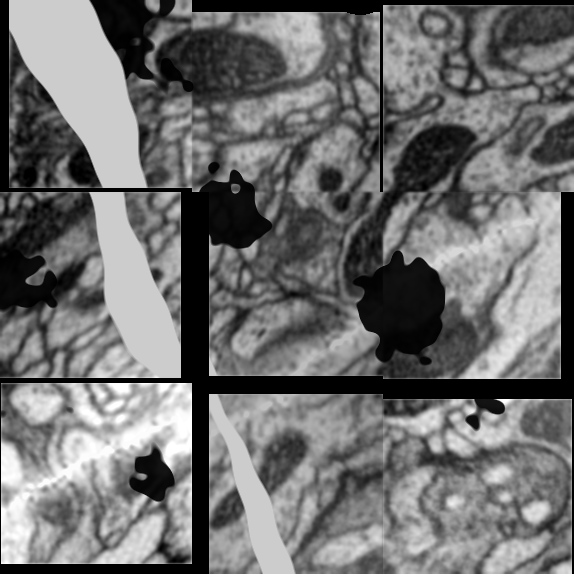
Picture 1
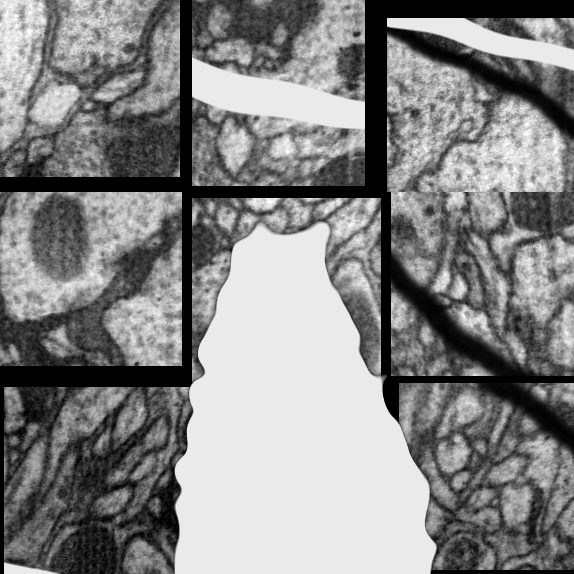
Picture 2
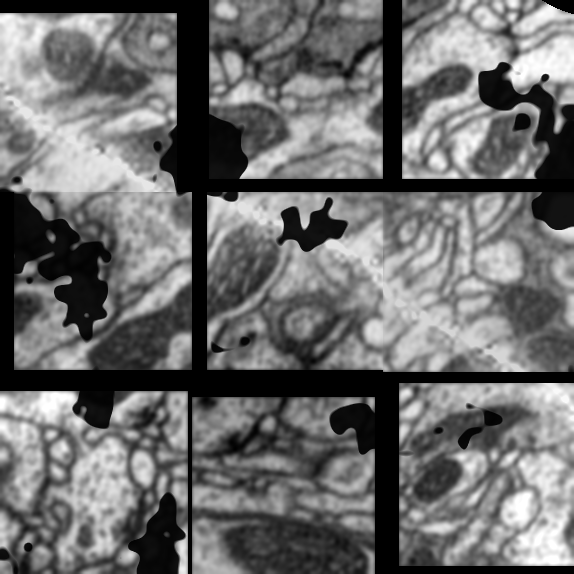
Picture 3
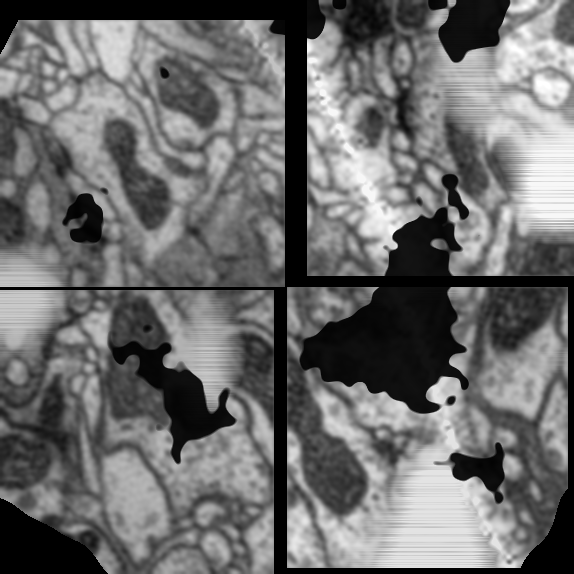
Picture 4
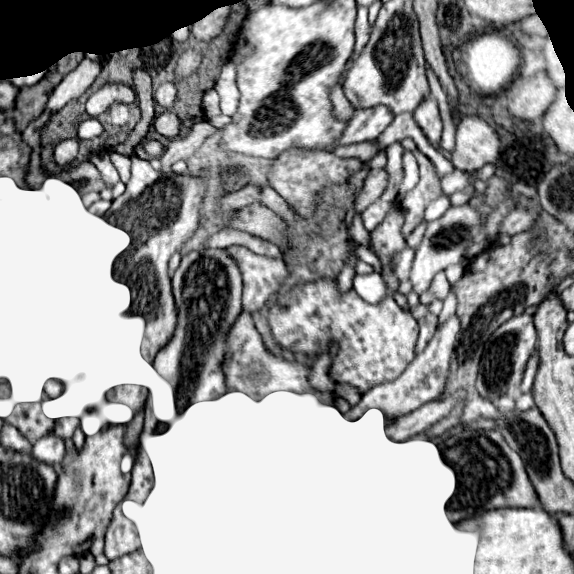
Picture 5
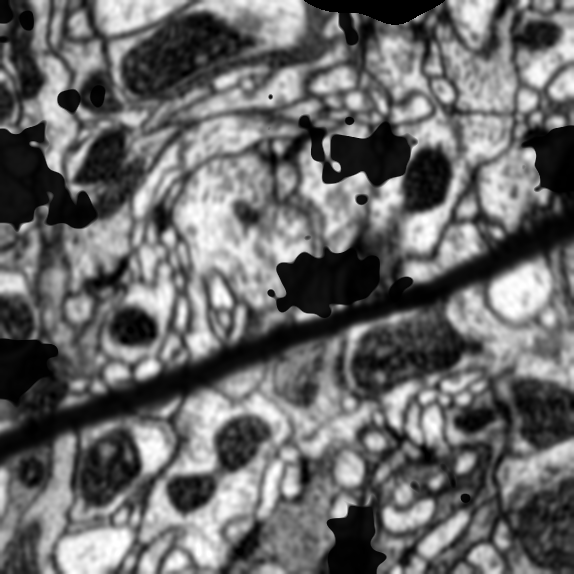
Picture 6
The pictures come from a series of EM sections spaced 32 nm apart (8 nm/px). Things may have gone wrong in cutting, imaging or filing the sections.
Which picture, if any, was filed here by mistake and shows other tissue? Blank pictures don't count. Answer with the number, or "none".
2

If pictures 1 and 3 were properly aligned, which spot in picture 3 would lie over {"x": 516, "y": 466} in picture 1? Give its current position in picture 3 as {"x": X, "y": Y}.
{"x": 167, "y": 56}

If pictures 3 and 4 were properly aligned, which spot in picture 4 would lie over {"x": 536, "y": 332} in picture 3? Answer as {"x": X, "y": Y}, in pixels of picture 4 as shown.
{"x": 392, "y": 16}

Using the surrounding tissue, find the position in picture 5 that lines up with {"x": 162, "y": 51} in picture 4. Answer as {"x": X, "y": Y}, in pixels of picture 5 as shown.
{"x": 405, "y": 11}

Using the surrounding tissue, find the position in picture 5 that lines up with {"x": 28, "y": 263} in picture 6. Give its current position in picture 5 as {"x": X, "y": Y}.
{"x": 566, "y": 243}

